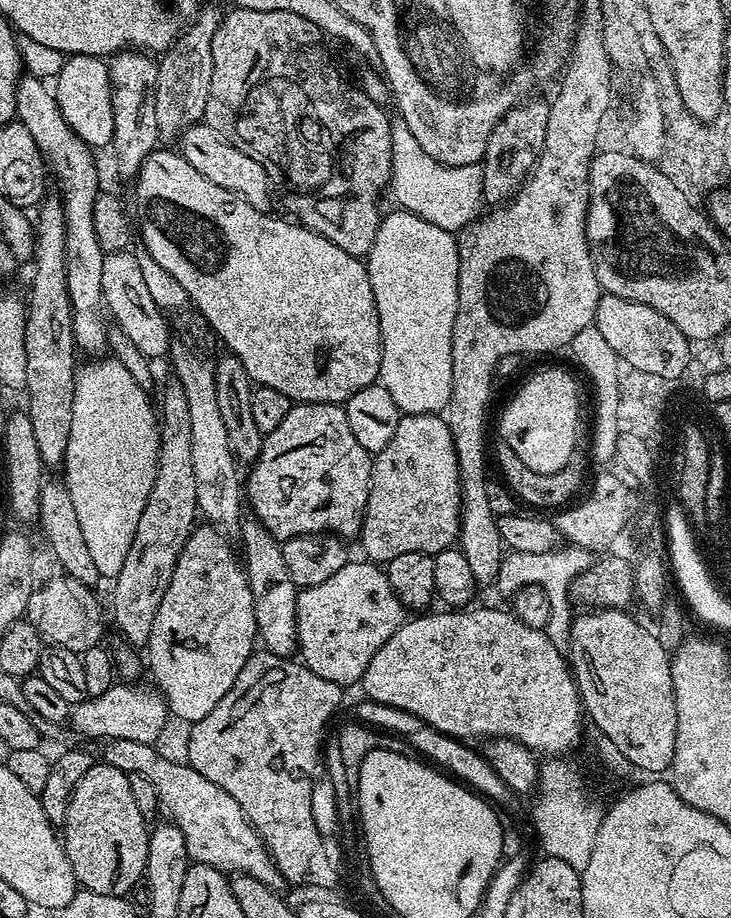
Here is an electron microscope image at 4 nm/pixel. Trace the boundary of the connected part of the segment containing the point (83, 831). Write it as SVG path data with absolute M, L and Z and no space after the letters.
M96 762L90 770L86 770L82 782L74 786L74 794L66 810L66 822L62 825L62 843L70 858L77 885L85 892L127 897L132 888L144 880L150 828L134 802L127 778L128 773L123 768Z

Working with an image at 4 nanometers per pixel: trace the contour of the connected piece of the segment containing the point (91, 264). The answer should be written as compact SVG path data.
M27 74L21 75L16 87L16 115L18 123L26 126L30 138L34 138L47 171L51 175L52 172L56 175L56 184L60 187L58 195L64 205L64 217L66 218L66 258L64 259L66 262L66 286L72 303L72 333L76 339L76 347L80 350L89 348L90 351L96 352L92 354L103 353L108 347L109 330L109 325L100 321L100 308L102 312L104 304L102 262L106 254L102 250L102 246L98 246L98 238L94 234L94 202L102 191L102 185L100 185L100 176L96 173L96 160L92 157L95 156L93 149L89 148L86 142L82 142L82 138L78 138L78 134L74 134L74 130L70 130L66 118L62 118L62 110L56 104L55 95L43 80Z

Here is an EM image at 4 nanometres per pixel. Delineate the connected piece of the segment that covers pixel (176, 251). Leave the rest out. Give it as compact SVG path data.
M155 150L150 153L142 162L139 175L135 177L132 185L134 186L131 207L134 209L135 223L138 225L138 240L145 244L146 250L150 252L154 261L158 262L159 266L162 266L164 271L168 271L174 281L182 286L188 295L191 307L204 317L215 339L217 336L218 339L224 340L225 346L228 347L225 349L236 356L238 362L242 362L242 366L246 366L246 374L252 379L253 385L279 390L281 394L286 394L286 398L301 404L322 402L343 405L351 396L358 394L358 390L377 383L380 375L381 350L379 316L368 281L365 261L361 257L346 254L346 250L334 246L334 242L330 242L316 232L311 232L309 228L291 219L279 220L278 217L272 216L273 214L259 212L238 194L230 190L222 190L222 186L210 182L210 178L202 178L202 174L198 174L198 170L194 170L194 166L190 166L190 162L186 162L186 158L176 150L172 152Z

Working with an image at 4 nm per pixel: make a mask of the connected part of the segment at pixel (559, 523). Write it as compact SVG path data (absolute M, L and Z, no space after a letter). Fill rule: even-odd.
M599 469L586 498L578 503L561 509L554 518L557 530L571 545L591 552L606 552L623 532L634 506L634 498L629 488L620 478ZM557 516L557 517L556 517ZM600 550L600 551L598 551Z

